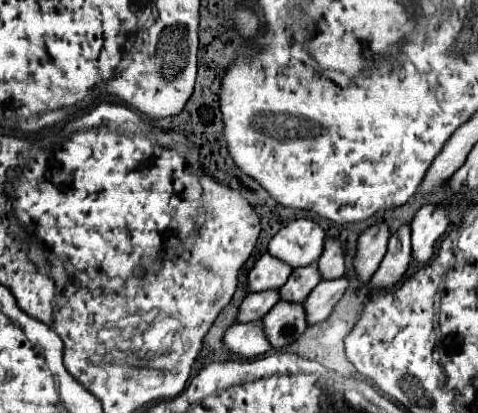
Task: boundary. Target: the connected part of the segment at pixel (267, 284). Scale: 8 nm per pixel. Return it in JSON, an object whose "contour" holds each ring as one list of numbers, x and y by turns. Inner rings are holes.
{"contour":[[263,254,255,266,251,268,249,276,247,276,247,286,249,292,261,292,261,290,279,290,289,274,293,272,293,268,269,254]]}

